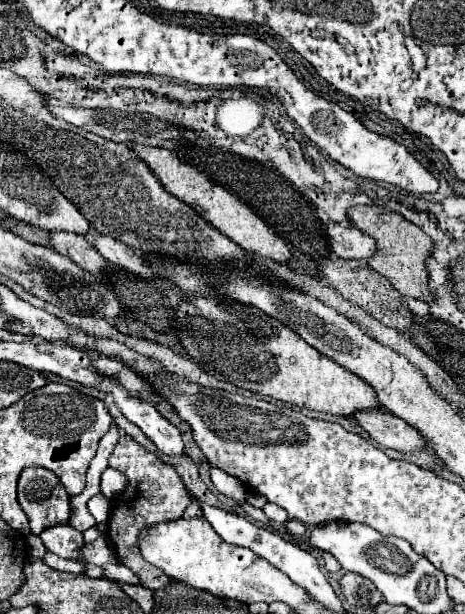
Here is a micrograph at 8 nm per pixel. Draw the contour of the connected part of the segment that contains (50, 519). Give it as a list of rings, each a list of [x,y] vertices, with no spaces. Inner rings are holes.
[[[43,467],[23,469],[23,473],[19,477],[17,493],[19,493],[19,505],[29,519],[31,533],[39,535],[41,531],[53,527],[53,525],[67,523],[67,519],[69,519],[69,495],[67,495],[65,487],[61,485],[61,481],[57,479],[57,475],[53,475],[49,469],[43,469]]]

